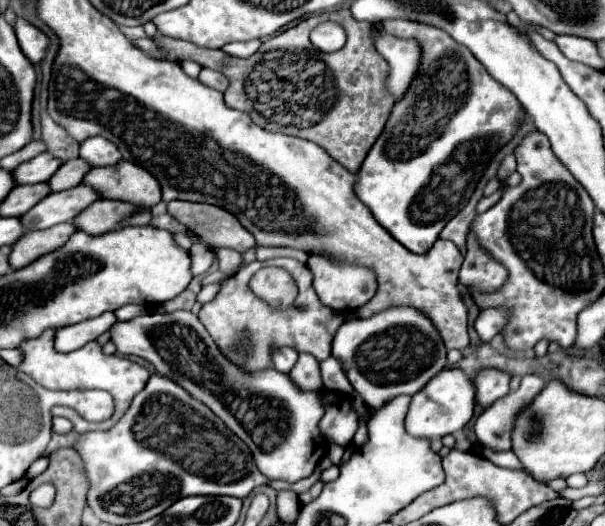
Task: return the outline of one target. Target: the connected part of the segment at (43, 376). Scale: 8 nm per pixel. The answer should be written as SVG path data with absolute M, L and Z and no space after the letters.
M48 329L40 339L30 339L28 343L22 343L20 349L24 351L24 361L18 365L20 371L30 375L38 385L46 389L104 389L108 391L116 401L114 415L104 423L76 423L76 433L86 433L94 429L110 429L114 427L124 411L130 407L136 393L140 393L146 387L146 381L150 377L150 371L144 371L142 365L128 361L118 355L104 355L102 347L96 341L86 343L86 347L72 351L72 353L56 353L54 351L54 331Z

